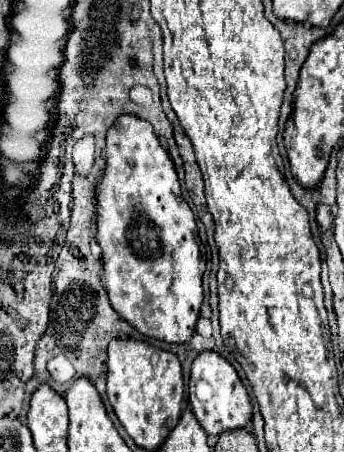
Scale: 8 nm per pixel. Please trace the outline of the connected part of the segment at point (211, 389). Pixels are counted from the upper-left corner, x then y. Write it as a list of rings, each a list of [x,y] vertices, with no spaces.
[[[205,350],[201,352],[191,366],[191,380],[189,380],[189,404],[193,408],[195,418],[205,428],[207,434],[219,436],[225,430],[243,428],[251,420],[251,404],[249,394],[237,374],[237,370],[217,352]]]

